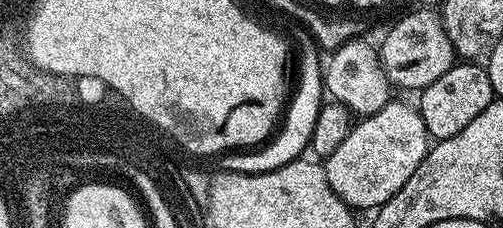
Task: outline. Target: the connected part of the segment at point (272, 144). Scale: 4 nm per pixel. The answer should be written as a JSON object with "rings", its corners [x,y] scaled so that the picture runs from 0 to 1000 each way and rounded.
{"rings":[[[606,162],[598,189],[598,333],[590,346],[590,404],[581,404],[571,465],[563,487],[563,535],[555,570],[525,636],[485,671],[447,671],[437,684],[437,724],[449,750],[483,750],[509,759],[513,750],[553,750],[563,724],[592,693],[598,662],[616,640],[626,531],[638,491],[642,447],[642,241],[620,167]]]}

